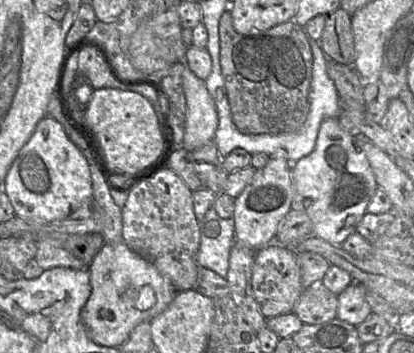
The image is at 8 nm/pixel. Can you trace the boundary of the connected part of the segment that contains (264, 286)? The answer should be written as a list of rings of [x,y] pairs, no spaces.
[[[276,242],[257,250],[252,269],[252,289],[260,312],[266,319],[293,312],[305,290],[301,280],[298,253]]]

